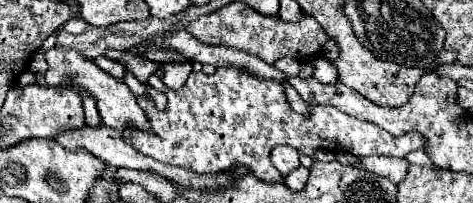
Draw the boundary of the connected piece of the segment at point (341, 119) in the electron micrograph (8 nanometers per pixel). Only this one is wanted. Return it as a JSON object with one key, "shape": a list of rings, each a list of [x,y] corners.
{"shape":[[[236,65],[216,67],[212,75],[192,71],[186,85],[178,91],[168,89],[156,75],[150,76],[148,84],[165,93],[166,109],[158,111],[152,97],[136,97],[140,109],[146,113],[150,127],[138,129],[128,125],[122,131],[124,143],[142,155],[154,157],[156,161],[192,169],[196,173],[216,173],[228,169],[228,165],[240,163],[248,165],[252,173],[262,181],[284,183],[284,178],[270,160],[274,145],[346,151],[358,157],[406,157],[412,151],[428,149],[428,141],[420,133],[394,137],[374,123],[340,113],[336,107],[308,105],[310,115],[304,117],[290,107],[282,83],[254,77],[248,73],[248,69]]]}

